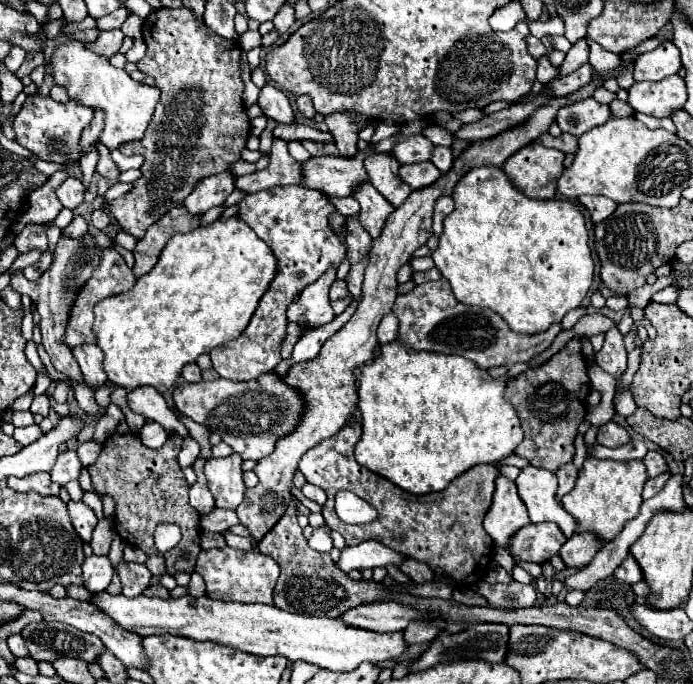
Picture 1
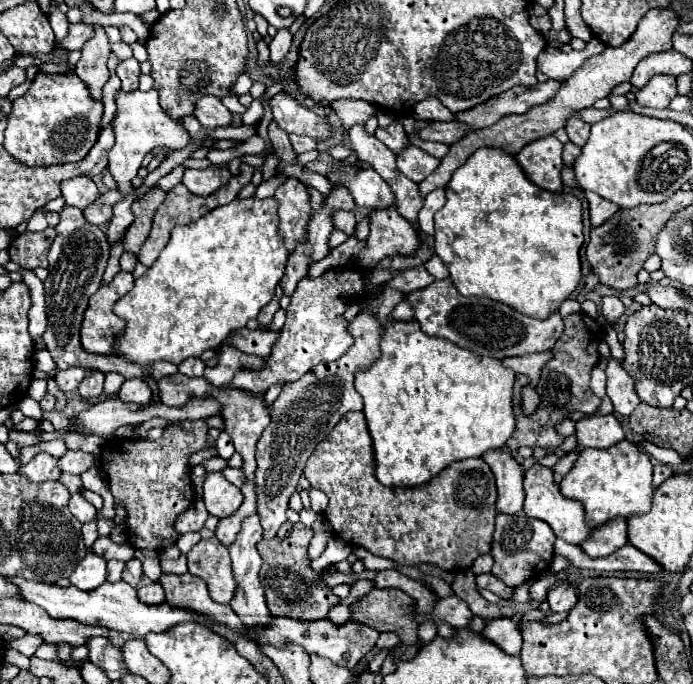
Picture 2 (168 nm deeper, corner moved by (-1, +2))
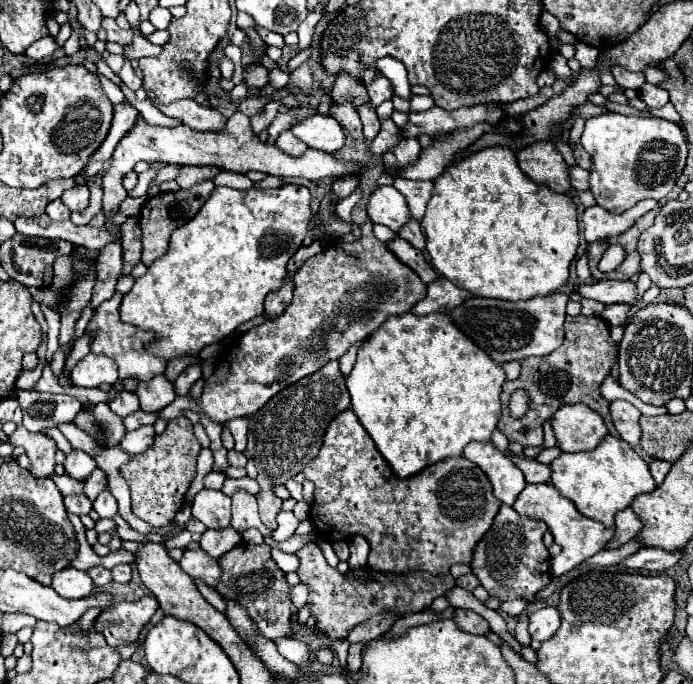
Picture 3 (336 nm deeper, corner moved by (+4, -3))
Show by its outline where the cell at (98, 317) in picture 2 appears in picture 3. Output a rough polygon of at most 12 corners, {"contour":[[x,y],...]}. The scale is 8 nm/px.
{"contour":[[121,293],[103,301],[85,335],[91,353],[117,361],[119,379],[165,371],[143,351],[151,333],[119,319]]}

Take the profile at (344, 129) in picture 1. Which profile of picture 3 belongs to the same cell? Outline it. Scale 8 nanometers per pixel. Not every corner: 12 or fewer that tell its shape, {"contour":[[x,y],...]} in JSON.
{"contour":[[337,75],[333,101],[365,97],[367,89],[349,75]]}

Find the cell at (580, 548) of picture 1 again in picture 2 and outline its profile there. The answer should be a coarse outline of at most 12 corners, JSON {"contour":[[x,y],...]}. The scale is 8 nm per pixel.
{"contour":[[626,520],[592,530],[582,550],[590,558],[610,556],[628,542]]}

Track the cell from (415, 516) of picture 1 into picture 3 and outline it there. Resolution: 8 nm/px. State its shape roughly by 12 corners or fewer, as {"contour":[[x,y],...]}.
{"contour":[[351,409],[305,465],[319,539],[449,575],[501,503],[465,457],[395,479]]}

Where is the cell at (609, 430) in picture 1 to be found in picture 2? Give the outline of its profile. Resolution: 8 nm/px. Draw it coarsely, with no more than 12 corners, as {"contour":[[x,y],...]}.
{"contour":[[612,416],[576,422],[576,450],[610,448],[624,440]]}

